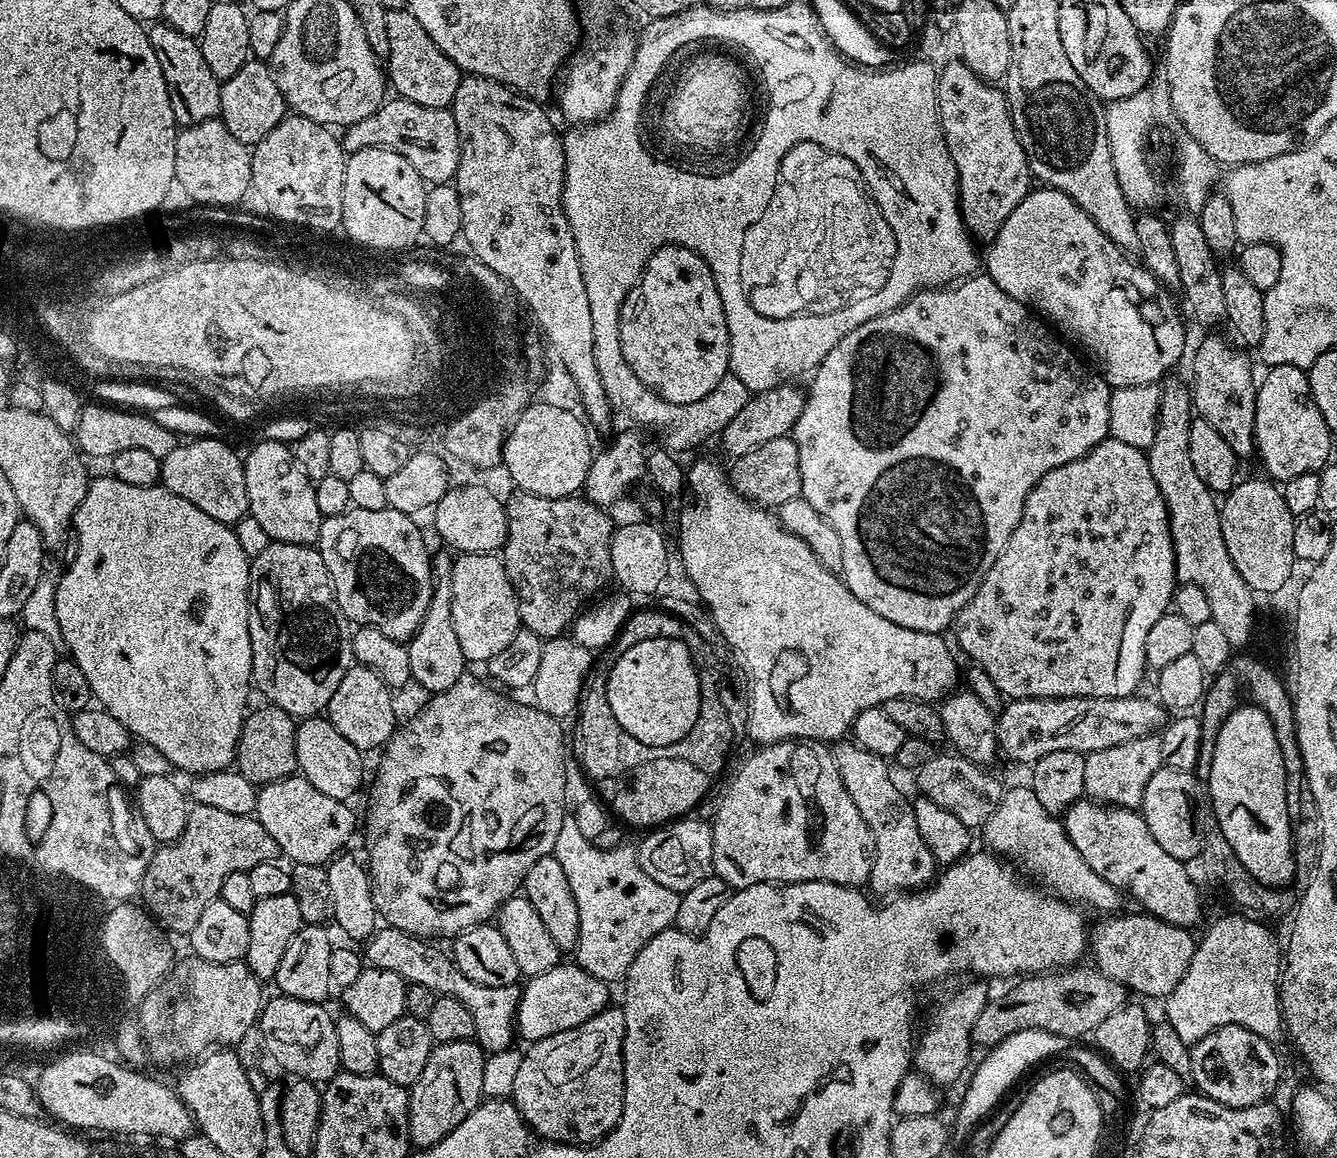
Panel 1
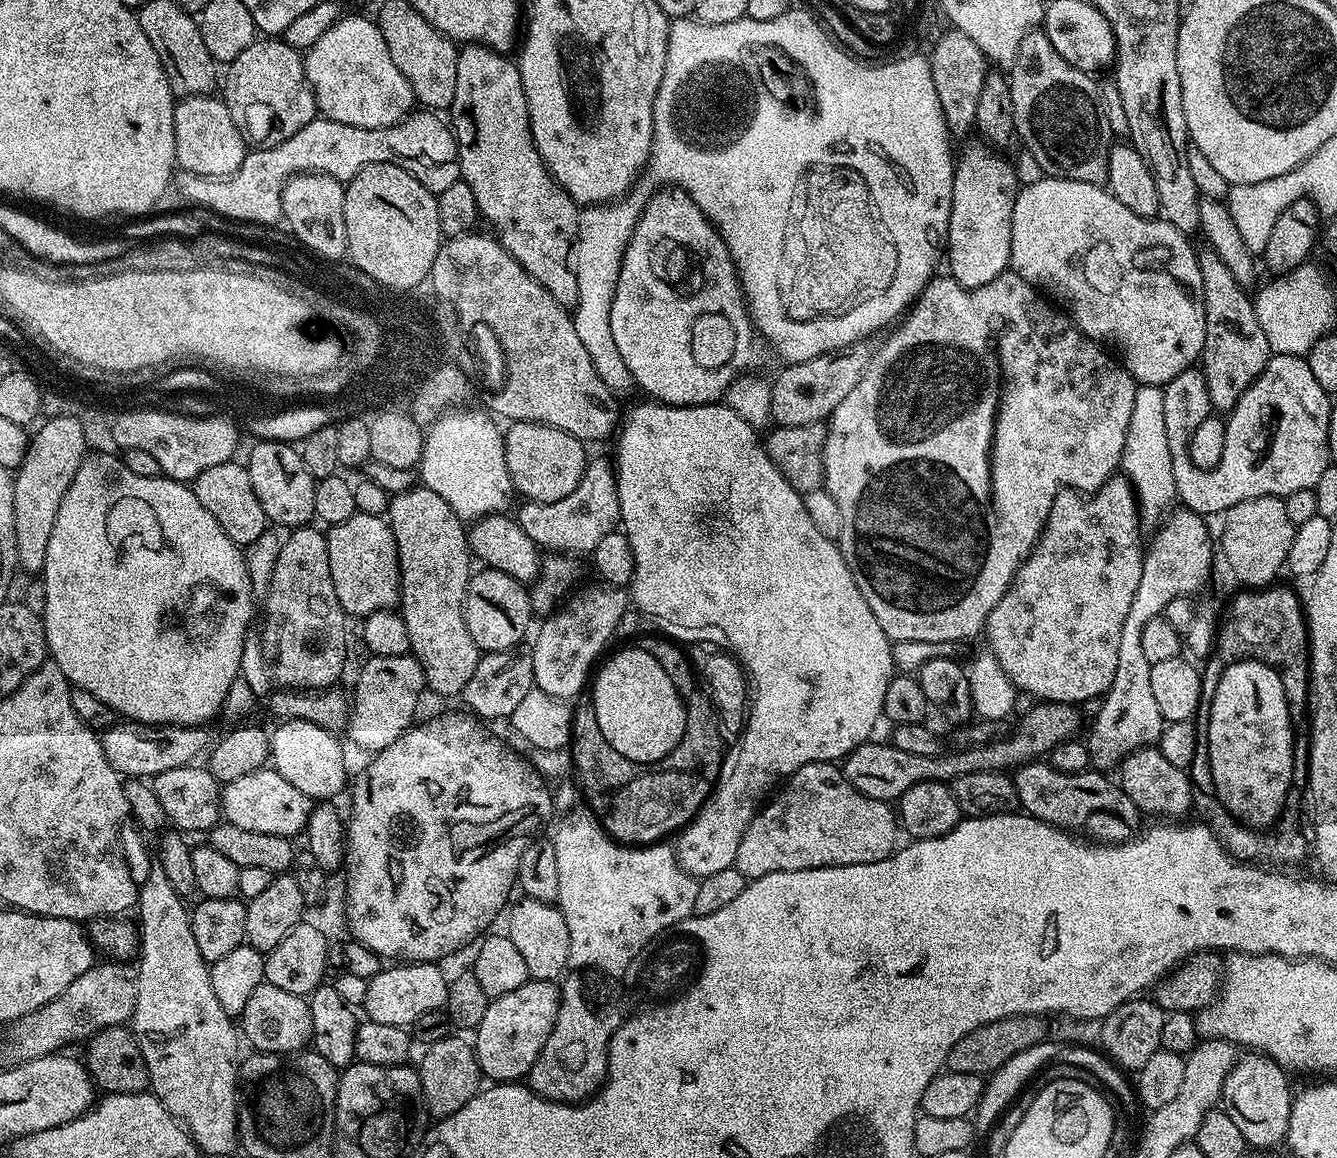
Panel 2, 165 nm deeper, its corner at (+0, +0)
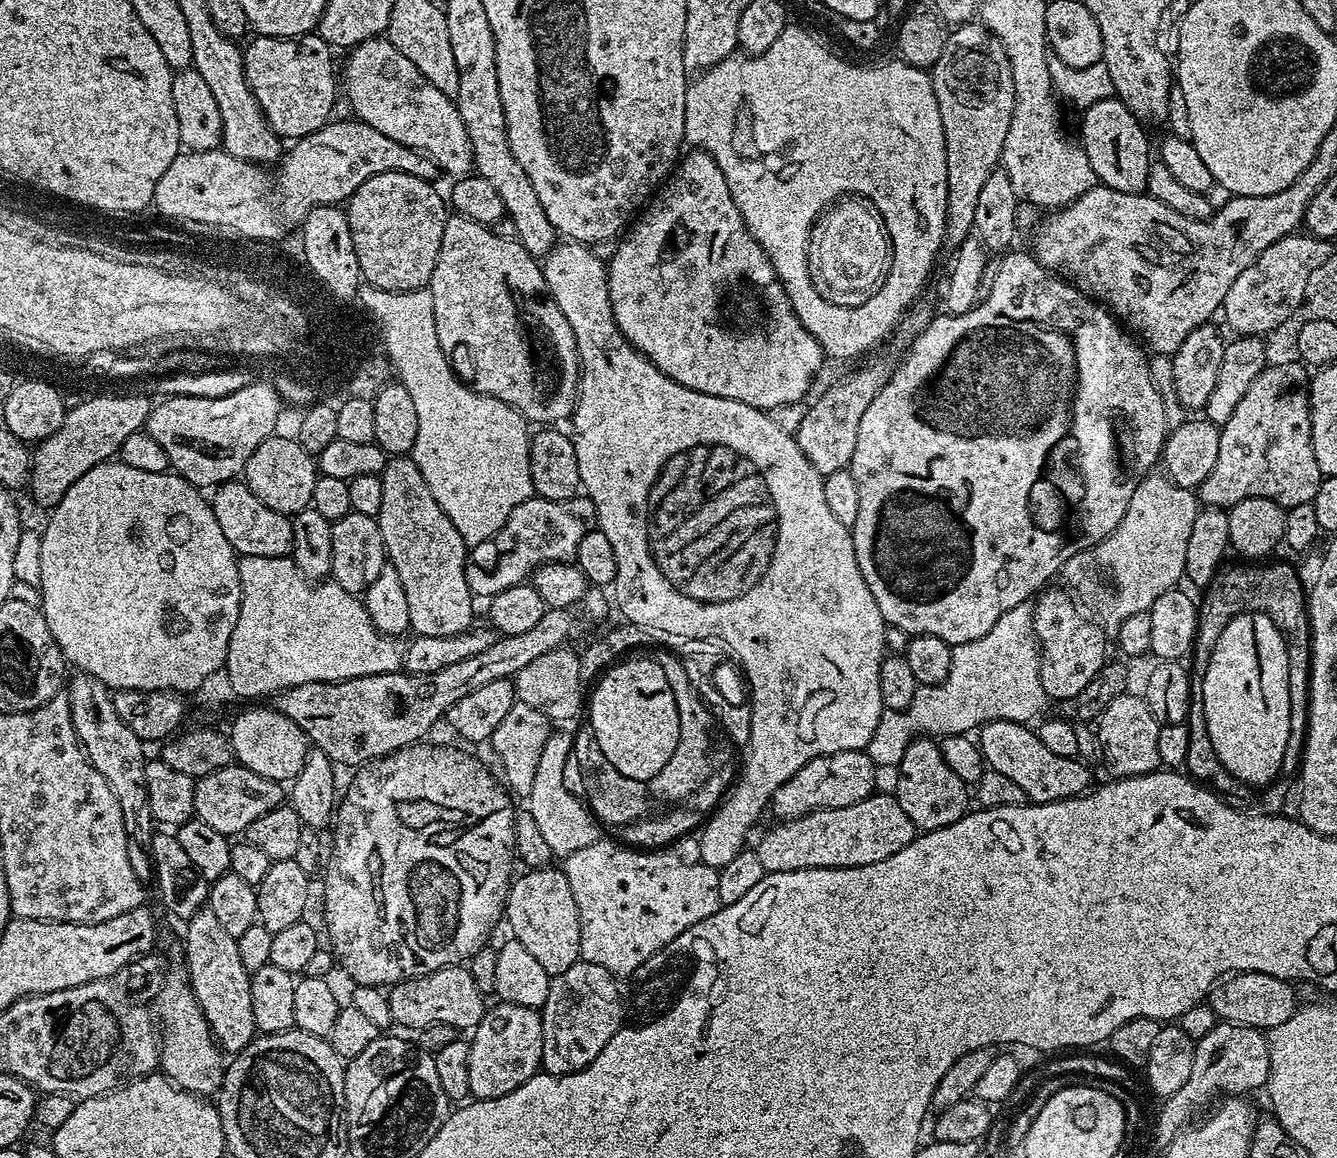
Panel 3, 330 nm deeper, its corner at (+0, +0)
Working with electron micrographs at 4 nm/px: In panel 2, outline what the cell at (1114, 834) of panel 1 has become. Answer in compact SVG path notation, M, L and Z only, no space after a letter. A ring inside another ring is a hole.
M1048 762L1022 764L1014 772L1020 808L1027 815L1071 830L1092 842L1124 844L1141 827L1142 813L1119 783L1111 784L1104 776L1107 775L1100 770L1063 772Z

